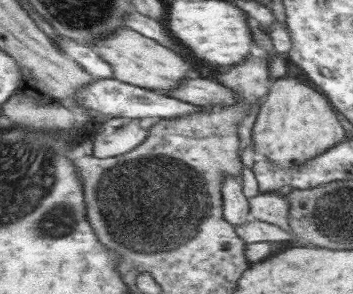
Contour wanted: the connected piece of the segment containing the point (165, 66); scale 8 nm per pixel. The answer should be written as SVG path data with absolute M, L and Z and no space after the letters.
M128 28L114 31L108 37L102 37L100 41L92 43L91 47L114 66L116 79L149 90L178 89L178 85L182 85L190 77L190 73L196 71L194 63L186 61L182 55L178 55L158 41Z

